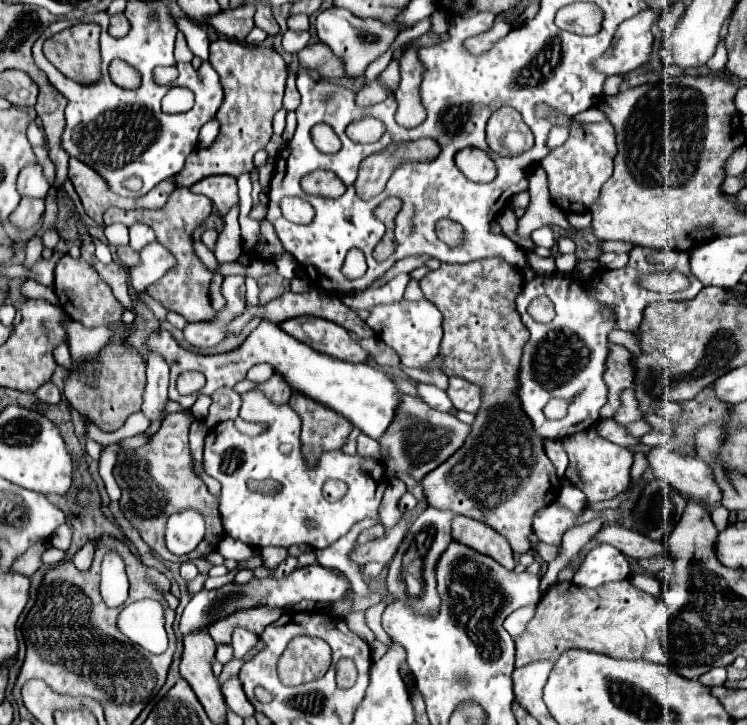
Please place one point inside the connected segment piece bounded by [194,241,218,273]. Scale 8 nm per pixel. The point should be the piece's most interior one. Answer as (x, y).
(206, 256)

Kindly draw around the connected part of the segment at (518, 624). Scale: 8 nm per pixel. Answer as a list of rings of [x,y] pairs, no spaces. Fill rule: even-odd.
[[[530,605],[530,607],[524,607],[524,609],[514,611],[512,615],[506,617],[506,621],[504,621],[504,629],[506,629],[512,637],[522,635],[524,629],[526,629],[526,623],[528,623],[528,621],[532,619],[532,615],[534,615],[534,609],[536,609],[536,605]]]

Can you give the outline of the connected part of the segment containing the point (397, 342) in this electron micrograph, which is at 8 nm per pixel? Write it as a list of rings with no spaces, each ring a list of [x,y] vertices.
[[[400,299],[396,303],[370,307],[368,311],[370,315],[365,321],[366,324],[376,331],[376,335],[386,345],[390,345],[400,355],[400,361],[406,367],[424,369],[430,365],[428,369],[440,369],[440,357],[436,355],[438,355],[438,345],[442,341],[442,315],[436,309],[436,305],[432,305],[428,299],[420,299],[420,301]]]

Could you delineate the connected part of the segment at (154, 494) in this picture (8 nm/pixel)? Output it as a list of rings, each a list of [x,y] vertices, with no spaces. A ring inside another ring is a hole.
[[[170,413],[164,417],[160,429],[154,433],[152,441],[144,445],[142,449],[136,451],[122,451],[118,453],[116,465],[114,465],[114,479],[118,487],[122,489],[122,499],[120,499],[120,509],[124,511],[124,517],[136,527],[142,535],[142,539],[166,561],[190,561],[206,551],[214,551],[218,541],[224,535],[222,523],[220,523],[220,513],[218,513],[218,499],[208,493],[206,483],[194,475],[192,471],[192,461],[190,461],[190,451],[188,451],[188,429],[190,429],[192,417],[184,413]],[[184,509],[196,509],[204,517],[210,519],[210,535],[208,535],[208,545],[202,543],[198,551],[188,553],[188,555],[172,555],[166,549],[164,543],[164,527],[166,521],[172,513],[184,511]]]

